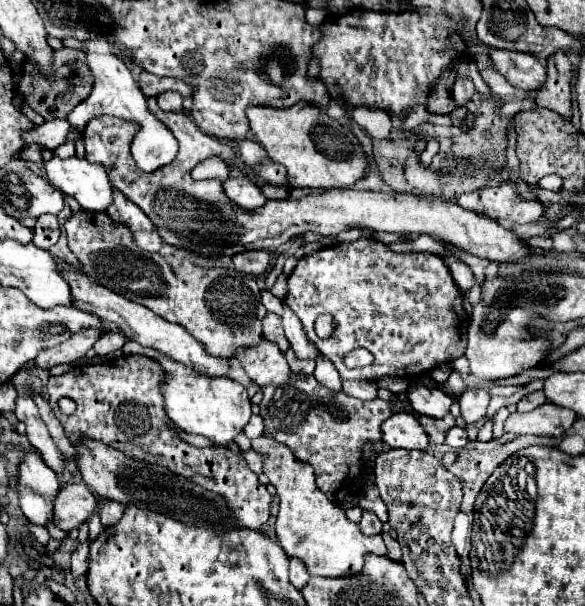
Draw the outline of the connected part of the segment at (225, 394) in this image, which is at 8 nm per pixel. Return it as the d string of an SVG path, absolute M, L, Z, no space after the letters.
M132 340L124 344L124 354L146 354L162 364L164 372L168 374L166 384L162 386L164 398L166 398L166 412L170 420L176 424L176 428L188 432L188 434L200 434L214 442L214 446L228 448L238 434L244 432L244 426L248 424L252 416L252 402L246 394L246 388L230 378L208 378L206 374L198 374L188 366L178 364L176 360L170 360L162 352L154 348L144 348L140 344L134 344Z

